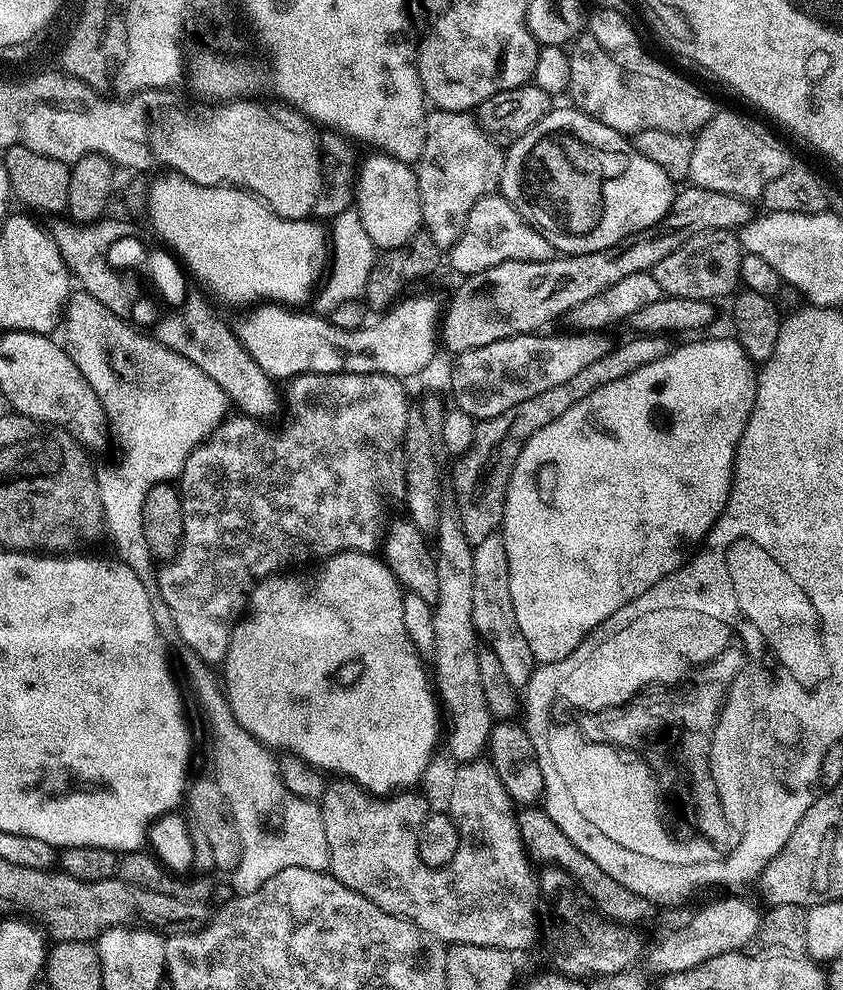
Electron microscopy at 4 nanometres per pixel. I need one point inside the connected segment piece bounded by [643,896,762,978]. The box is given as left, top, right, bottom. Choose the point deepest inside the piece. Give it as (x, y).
(728, 925)

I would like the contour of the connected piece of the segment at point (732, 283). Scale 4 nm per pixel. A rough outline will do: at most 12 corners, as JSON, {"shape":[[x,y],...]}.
{"shape":[[735,231],[703,232],[651,274],[663,295],[720,302],[741,287]]}

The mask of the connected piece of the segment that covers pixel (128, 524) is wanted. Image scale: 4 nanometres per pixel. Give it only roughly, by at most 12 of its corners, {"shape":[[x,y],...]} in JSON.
{"shape":[[76,288],[60,342],[123,452],[96,472],[119,563],[174,614],[146,542],[151,485],[224,423],[194,362]]}

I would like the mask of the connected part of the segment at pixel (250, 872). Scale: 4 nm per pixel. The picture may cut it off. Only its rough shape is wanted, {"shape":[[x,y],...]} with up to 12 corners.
{"shape":[[180,644],[216,735],[216,785],[242,842],[232,892],[325,871],[315,800],[230,710],[217,669]]}

